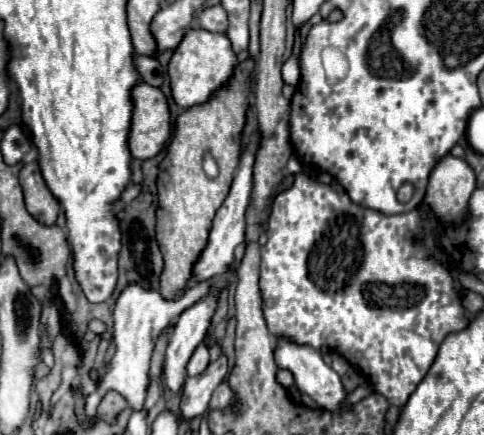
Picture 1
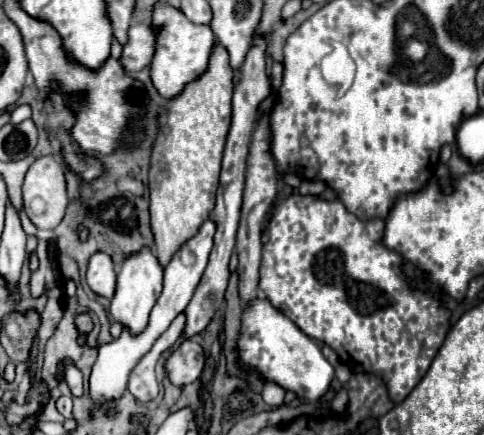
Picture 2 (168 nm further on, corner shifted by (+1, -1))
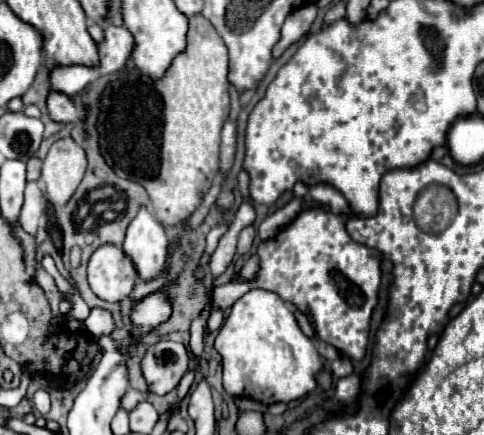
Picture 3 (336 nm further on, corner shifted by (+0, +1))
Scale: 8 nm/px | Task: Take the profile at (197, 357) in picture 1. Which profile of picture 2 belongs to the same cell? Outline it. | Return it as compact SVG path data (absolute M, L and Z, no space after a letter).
M186 339L178 345L178 349L166 361L168 379L174 385L188 385L202 375L204 369L204 351L198 343Z

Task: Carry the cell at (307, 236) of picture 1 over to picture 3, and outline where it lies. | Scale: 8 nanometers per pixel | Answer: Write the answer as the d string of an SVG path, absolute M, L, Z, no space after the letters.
M323 207L307 209L273 239L263 241L257 255L261 259L257 281L231 281L213 287L211 311L227 311L249 289L261 287L311 315L313 329L321 341L331 343L351 359L363 359L371 311L377 305L377 289L381 283L381 253L349 237L345 231L345 215L335 215Z

